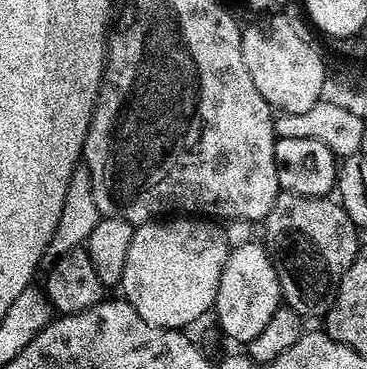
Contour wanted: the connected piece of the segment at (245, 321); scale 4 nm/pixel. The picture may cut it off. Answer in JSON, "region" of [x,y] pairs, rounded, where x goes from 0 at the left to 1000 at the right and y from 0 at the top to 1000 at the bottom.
{"region":[[[684,650],[635,669],[616,699],[610,737],[599,737],[599,770],[578,843],[594,859],[594,883],[638,927],[684,927],[741,867],[741,846],[771,827],[763,759],[752,748],[747,707],[711,653]]]}

